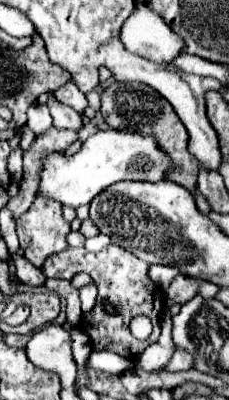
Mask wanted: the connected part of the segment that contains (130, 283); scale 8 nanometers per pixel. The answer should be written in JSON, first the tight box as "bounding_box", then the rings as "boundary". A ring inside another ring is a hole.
{"bounding_box":[42,245,164,361],"boundary":[[[110,245],[108,249],[104,249],[100,253],[90,253],[86,249],[68,247],[66,251],[48,257],[42,271],[47,278],[66,280],[72,280],[80,271],[84,271],[96,281],[96,285],[98,285],[96,305],[92,307],[92,311],[82,313],[82,321],[78,325],[90,337],[92,351],[112,351],[112,353],[118,353],[118,355],[134,361],[144,353],[144,349],[150,343],[158,341],[158,337],[160,337],[160,311],[162,311],[162,299],[164,299],[162,289],[156,287],[148,279],[148,275],[146,275],[148,263],[144,263],[142,259],[132,255],[130,251],[126,251],[118,245]],[[134,315],[148,315],[152,319],[154,331],[146,341],[134,339],[128,331],[128,321]]]}

